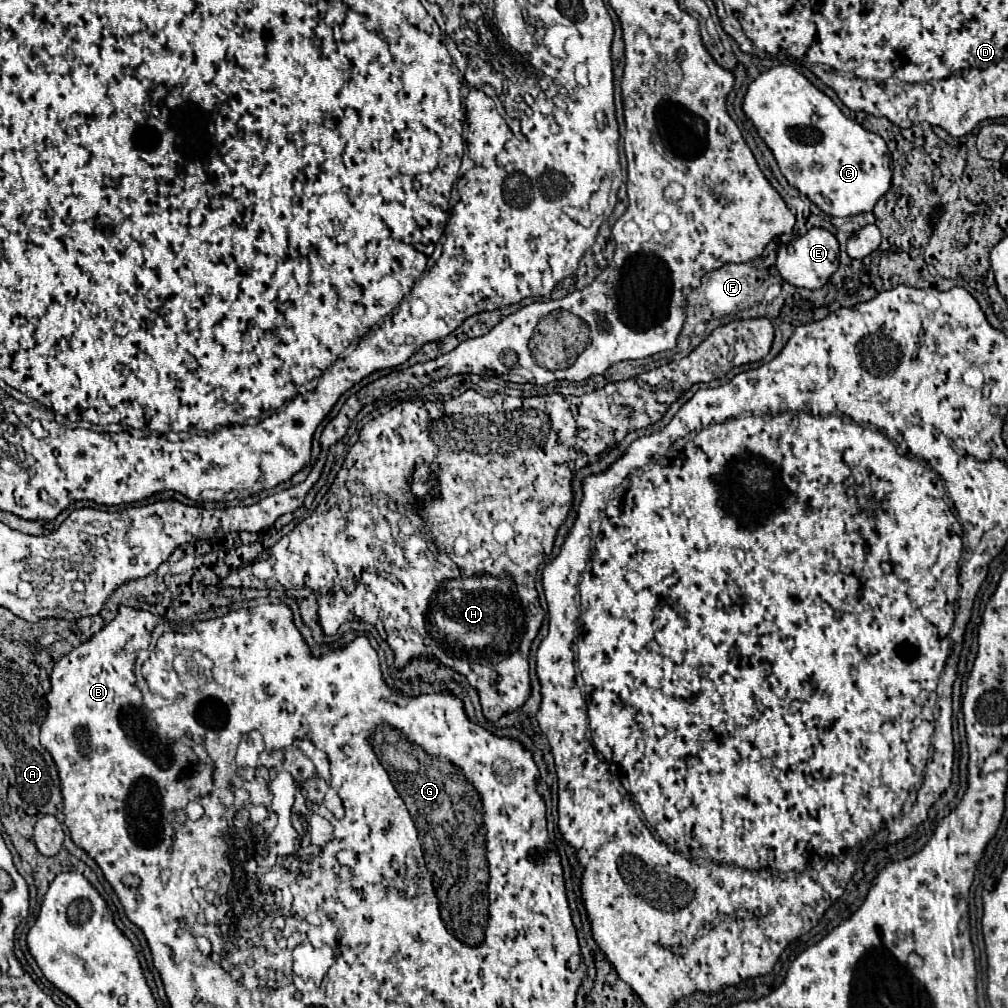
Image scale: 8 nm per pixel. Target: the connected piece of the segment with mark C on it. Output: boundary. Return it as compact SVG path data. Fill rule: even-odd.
M777 66L763 72L747 90L743 100L745 116L755 124L759 136L771 148L781 174L787 182L805 194L821 212L829 216L857 216L863 212L871 212L881 196L891 188L893 170L889 168L889 148L887 142L861 124L847 118L839 106L815 88L803 74L799 74L791 66Z

